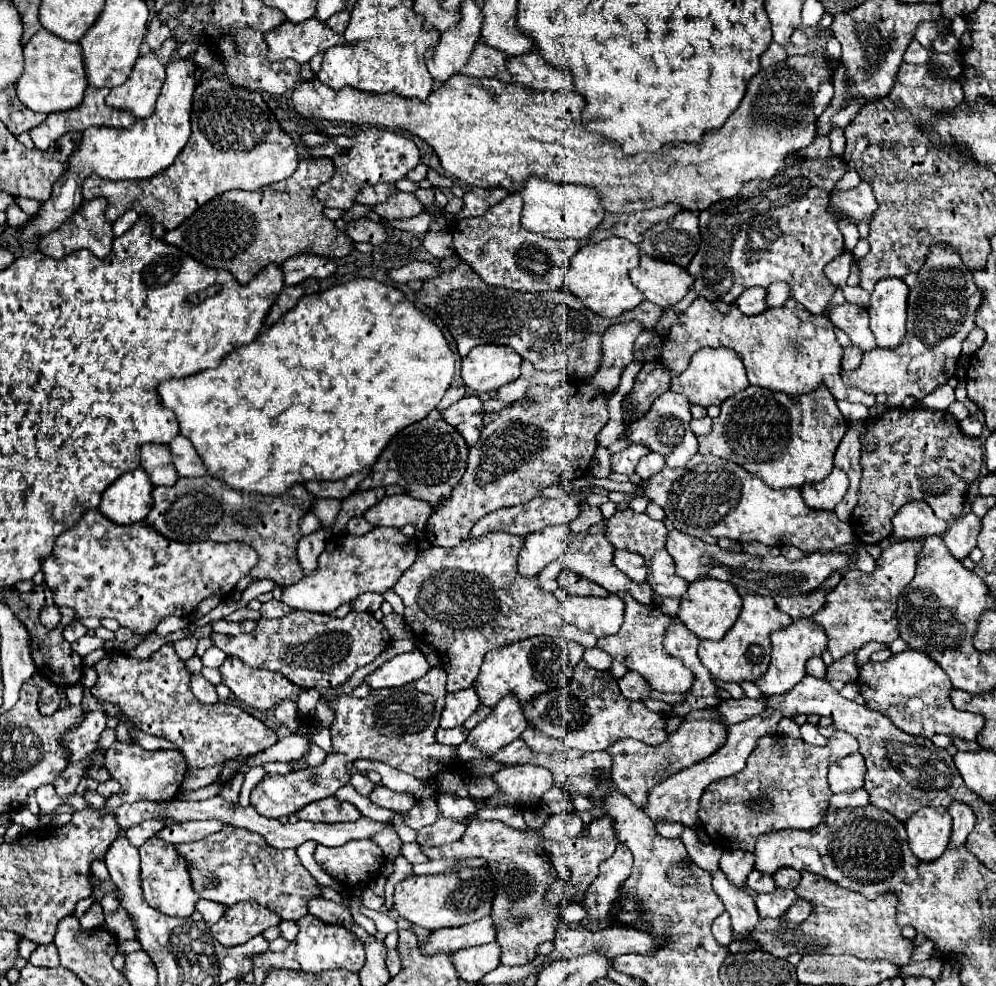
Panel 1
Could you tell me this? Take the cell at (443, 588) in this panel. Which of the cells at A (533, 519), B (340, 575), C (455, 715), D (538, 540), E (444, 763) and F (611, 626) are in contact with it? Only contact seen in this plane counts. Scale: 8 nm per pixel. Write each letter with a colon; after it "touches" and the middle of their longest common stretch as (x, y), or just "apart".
A: touches (498, 531)
B: touches (405, 570)
C: touches (459, 689)
D: touches (517, 562)
E: touches (446, 678)
F: touches (574, 625)

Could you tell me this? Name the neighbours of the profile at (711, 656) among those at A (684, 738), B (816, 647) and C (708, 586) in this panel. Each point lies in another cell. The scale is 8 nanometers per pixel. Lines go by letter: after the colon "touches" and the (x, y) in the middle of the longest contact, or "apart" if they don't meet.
A: apart
B: touches (770, 649)
C: touches (729, 628)

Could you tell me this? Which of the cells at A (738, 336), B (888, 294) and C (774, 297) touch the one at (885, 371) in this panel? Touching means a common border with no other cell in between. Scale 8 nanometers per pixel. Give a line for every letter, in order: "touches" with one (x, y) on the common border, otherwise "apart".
A: touches (855, 386)
B: touches (906, 326)
C: apart

